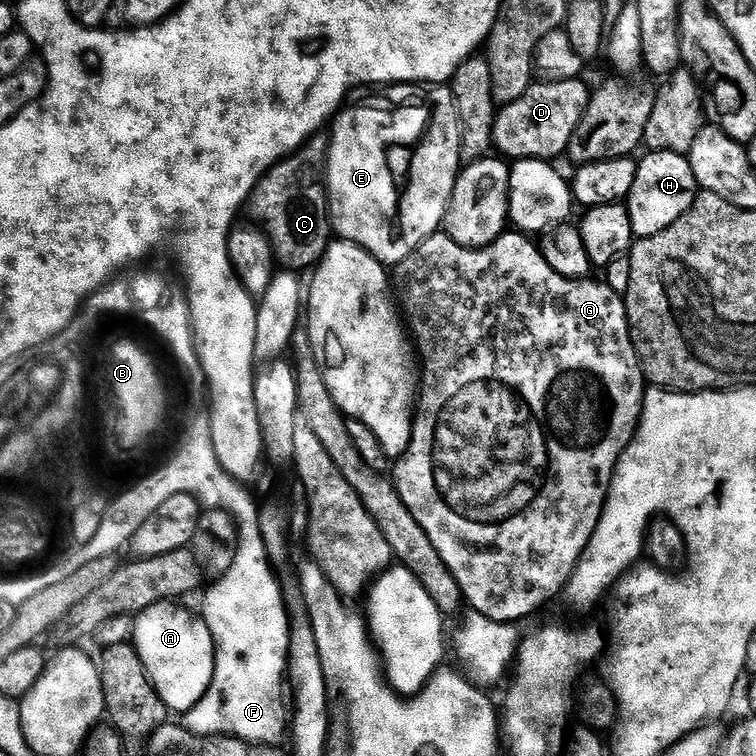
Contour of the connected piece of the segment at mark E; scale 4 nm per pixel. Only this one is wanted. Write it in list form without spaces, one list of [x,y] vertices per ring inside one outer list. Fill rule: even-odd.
[[[378,106],[372,108],[348,108],[345,107],[343,111],[335,117],[334,123],[331,125],[332,132],[330,131],[330,143],[328,146],[328,158],[326,161],[326,183],[328,185],[328,208],[332,212],[332,231],[341,240],[348,240],[351,244],[357,244],[359,248],[365,248],[371,256],[375,256],[377,260],[383,262],[388,266],[396,266],[403,261],[405,254],[404,248],[401,245],[391,245],[392,229],[394,229],[394,221],[392,213],[397,213],[400,204],[401,189],[396,189],[396,176],[392,173],[392,168],[388,165],[388,151],[391,148],[401,146],[412,146],[417,143],[413,136],[408,134],[408,138],[402,134],[402,130],[406,126],[402,126],[402,122],[398,122],[398,116],[404,114],[404,111],[397,112],[395,115],[388,115]]]

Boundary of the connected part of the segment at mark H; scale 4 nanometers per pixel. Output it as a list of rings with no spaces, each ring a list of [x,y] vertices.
[[[648,152],[645,155],[645,160],[642,159],[637,163],[636,166],[636,177],[634,178],[634,186],[632,187],[632,193],[626,197],[626,207],[628,213],[630,214],[630,218],[632,219],[632,230],[633,233],[637,237],[643,238],[645,236],[653,236],[654,234],[658,234],[662,230],[666,230],[674,223],[678,218],[682,218],[686,213],[691,212],[692,204],[695,203],[696,197],[698,195],[698,185],[696,179],[694,178],[694,170],[690,166],[690,162],[688,161],[687,155],[678,153],[678,152]]]

